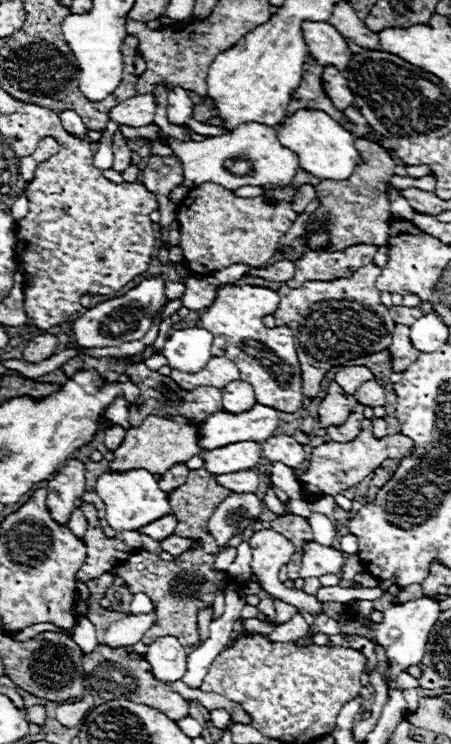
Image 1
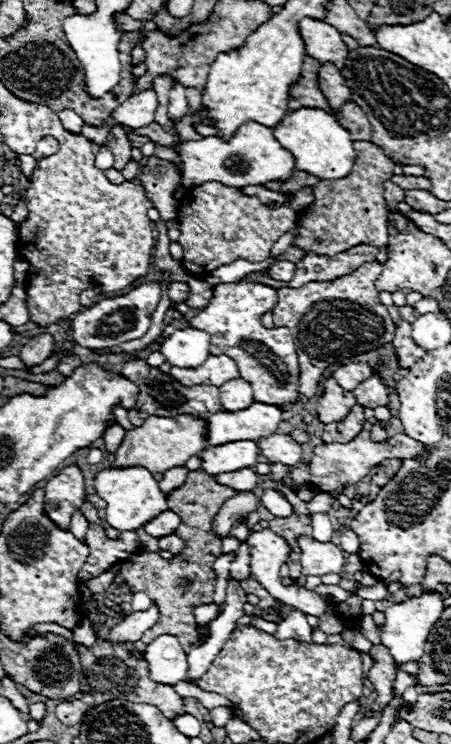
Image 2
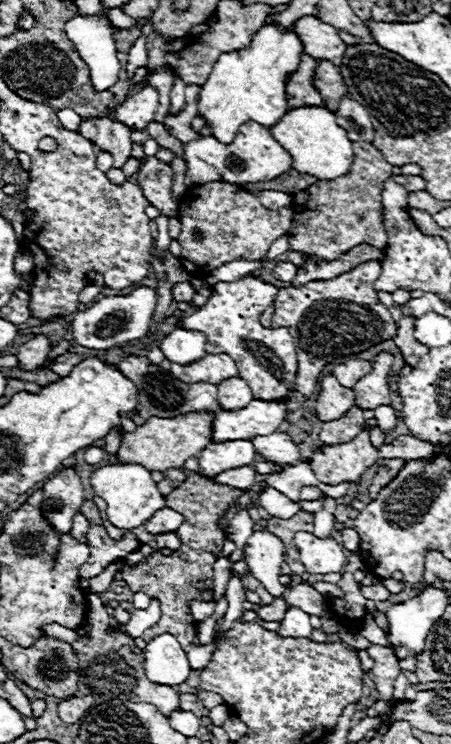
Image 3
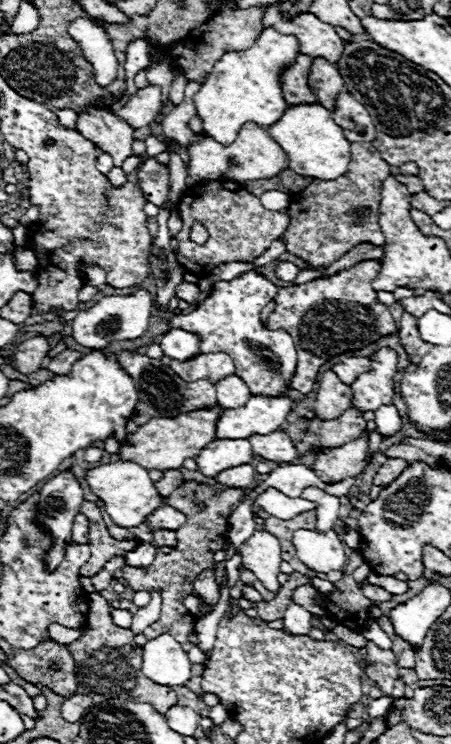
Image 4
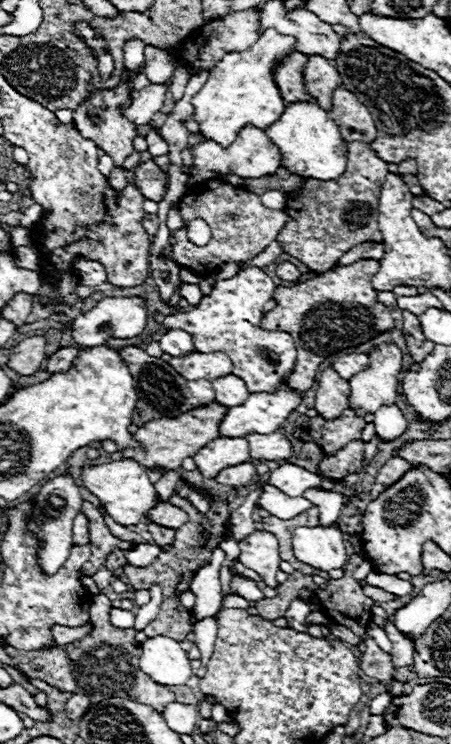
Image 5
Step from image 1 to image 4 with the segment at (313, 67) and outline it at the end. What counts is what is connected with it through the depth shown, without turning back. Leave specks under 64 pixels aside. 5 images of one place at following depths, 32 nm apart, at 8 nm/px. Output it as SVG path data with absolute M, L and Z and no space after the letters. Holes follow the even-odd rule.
M298 52L296 62L280 74L282 92L284 92L284 98L288 104L314 104L314 102L318 102L314 98L312 90L306 86L310 64L312 64L312 58Z

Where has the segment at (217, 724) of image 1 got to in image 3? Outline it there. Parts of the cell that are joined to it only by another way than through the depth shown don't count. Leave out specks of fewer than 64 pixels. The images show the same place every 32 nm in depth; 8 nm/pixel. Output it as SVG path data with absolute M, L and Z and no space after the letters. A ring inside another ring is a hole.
M220 704L220 706L214 706L212 710L210 710L210 720L212 720L212 724L214 726L222 726L224 724L224 720L230 716L230 710L224 706L224 704Z

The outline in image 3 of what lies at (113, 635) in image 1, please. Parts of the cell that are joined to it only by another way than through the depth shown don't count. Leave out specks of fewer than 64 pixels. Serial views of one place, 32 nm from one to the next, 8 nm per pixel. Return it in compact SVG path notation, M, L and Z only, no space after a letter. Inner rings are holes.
M152 598L150 606L144 608L144 610L134 610L132 612L132 618L128 622L128 626L118 626L120 630L128 632L132 638L138 638L144 634L146 628L150 628L156 620L160 618L160 602L158 598Z

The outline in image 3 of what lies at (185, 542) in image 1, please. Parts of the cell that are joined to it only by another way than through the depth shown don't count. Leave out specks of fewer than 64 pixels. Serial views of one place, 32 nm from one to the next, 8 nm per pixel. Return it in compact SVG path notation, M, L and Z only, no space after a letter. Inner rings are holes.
M166 532L166 534L156 534L154 538L156 538L158 548L170 548L170 550L178 550L180 540L178 540L178 536L176 536L176 534Z

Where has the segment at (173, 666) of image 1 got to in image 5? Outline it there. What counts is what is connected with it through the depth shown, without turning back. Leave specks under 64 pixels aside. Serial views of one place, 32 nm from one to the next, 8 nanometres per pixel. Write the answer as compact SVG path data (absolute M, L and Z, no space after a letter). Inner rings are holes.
M166 636L148 638L142 644L140 668L158 684L180 686L192 678L192 668L188 654L180 644Z

